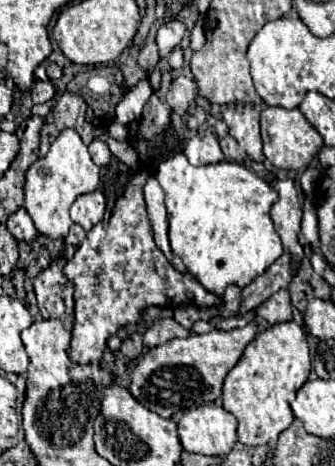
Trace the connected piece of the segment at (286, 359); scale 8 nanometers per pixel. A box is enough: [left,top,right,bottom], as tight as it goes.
[223,320,311,446]

